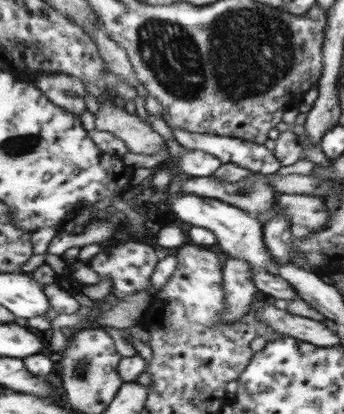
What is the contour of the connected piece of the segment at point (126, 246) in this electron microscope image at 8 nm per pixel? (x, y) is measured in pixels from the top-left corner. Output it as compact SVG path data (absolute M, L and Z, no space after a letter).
M130 239L124 242L109 243L89 260L89 266L101 277L112 280L112 294L117 300L121 300L151 288L152 274L158 268L159 261L155 246Z

